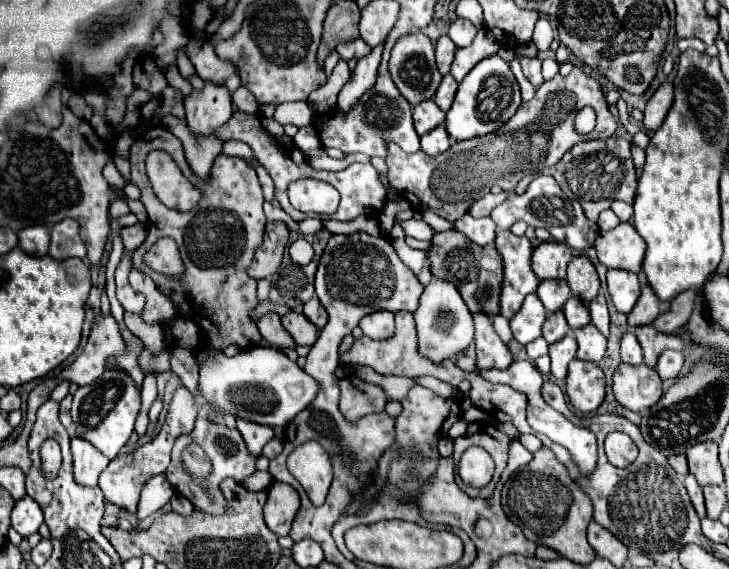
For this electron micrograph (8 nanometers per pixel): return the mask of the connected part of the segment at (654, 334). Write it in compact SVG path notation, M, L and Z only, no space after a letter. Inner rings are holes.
M639 326L635 328L635 336L643 348L645 354L645 364L649 368L655 368L657 358L663 350L671 348L671 350L683 350L685 342L679 336L673 334L661 334L657 330L653 330L653 326Z

